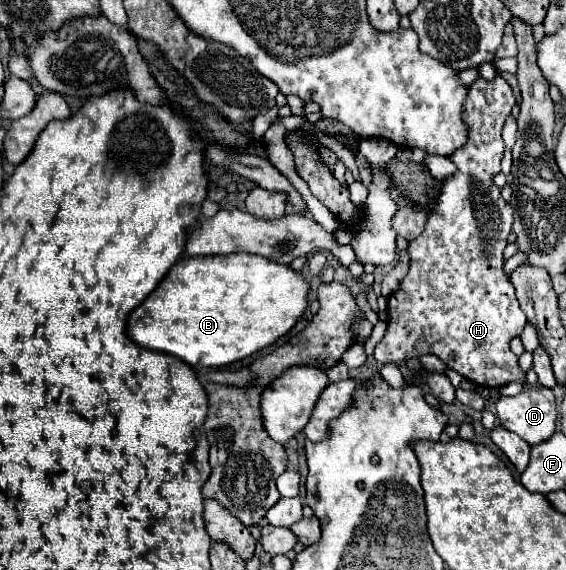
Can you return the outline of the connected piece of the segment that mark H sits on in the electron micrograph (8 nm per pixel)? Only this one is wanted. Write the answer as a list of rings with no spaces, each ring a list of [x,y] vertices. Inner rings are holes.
[[[497,72],[493,80],[477,78],[467,88],[463,122],[467,122],[469,136],[465,146],[451,154],[457,170],[441,184],[441,194],[429,212],[423,234],[409,242],[409,272],[401,280],[399,290],[389,296],[389,326],[383,340],[375,346],[373,356],[377,362],[403,362],[423,354],[435,354],[447,364],[447,368],[457,370],[463,378],[479,386],[501,388],[513,380],[525,382],[525,374],[519,370],[517,356],[511,352],[509,342],[523,332],[527,318],[519,308],[509,276],[503,274],[503,248],[511,234],[513,208],[501,198],[499,188],[493,184],[493,176],[499,172],[499,162],[505,152],[501,130],[513,106],[513,90],[501,72]]]

